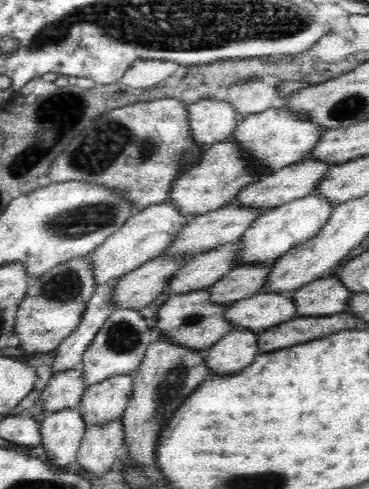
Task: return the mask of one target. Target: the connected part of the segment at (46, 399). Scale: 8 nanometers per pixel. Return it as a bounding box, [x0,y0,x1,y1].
[39,365,87,415]

